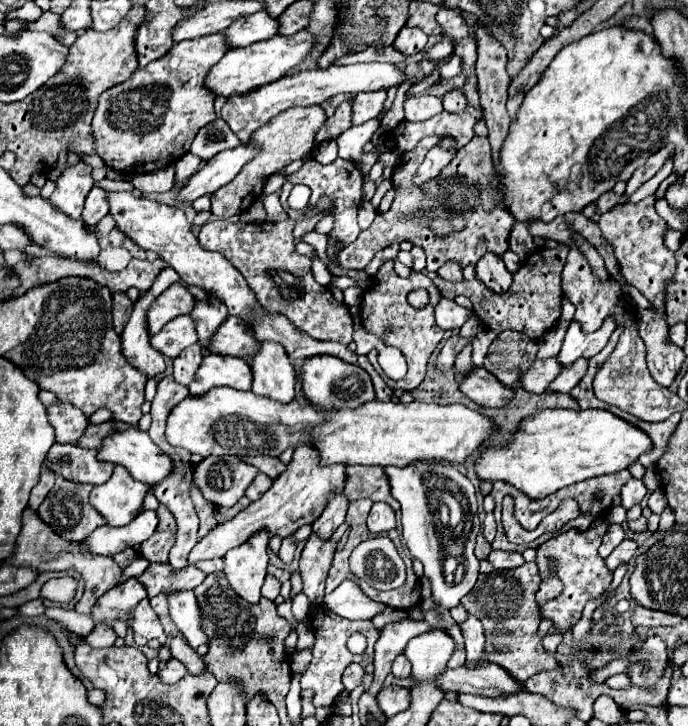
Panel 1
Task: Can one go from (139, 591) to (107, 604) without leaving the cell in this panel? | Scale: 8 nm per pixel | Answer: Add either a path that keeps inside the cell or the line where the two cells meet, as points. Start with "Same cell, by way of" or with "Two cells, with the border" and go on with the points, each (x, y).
Same cell, by way of (123, 601)

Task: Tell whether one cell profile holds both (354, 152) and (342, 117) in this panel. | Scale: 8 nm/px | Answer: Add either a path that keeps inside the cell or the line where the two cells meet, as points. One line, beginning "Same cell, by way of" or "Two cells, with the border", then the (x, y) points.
Two cells, with the border (336, 140), (339, 136), (341, 136), (341, 134), (343, 134), (343, 132), (346, 132), (349, 128), (351, 128), (352, 125)

